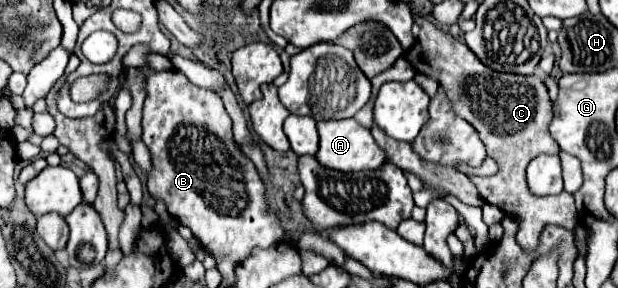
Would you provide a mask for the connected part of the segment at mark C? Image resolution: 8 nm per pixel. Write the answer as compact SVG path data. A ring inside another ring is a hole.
M416 18L416 22L420 24L420 36L404 54L406 60L416 68L416 72L438 80L446 88L454 110L474 126L486 146L486 154L500 166L494 176L470 176L482 200L498 206L504 214L518 220L516 242L524 250L534 250L538 246L538 236L548 224L572 230L578 224L572 194L560 192L556 196L536 196L528 190L526 182L526 166L534 156L540 152L560 150L556 140L548 134L548 126L552 122L552 102L548 98L544 78L536 74L518 76L494 72L452 34L438 30L426 18Z

